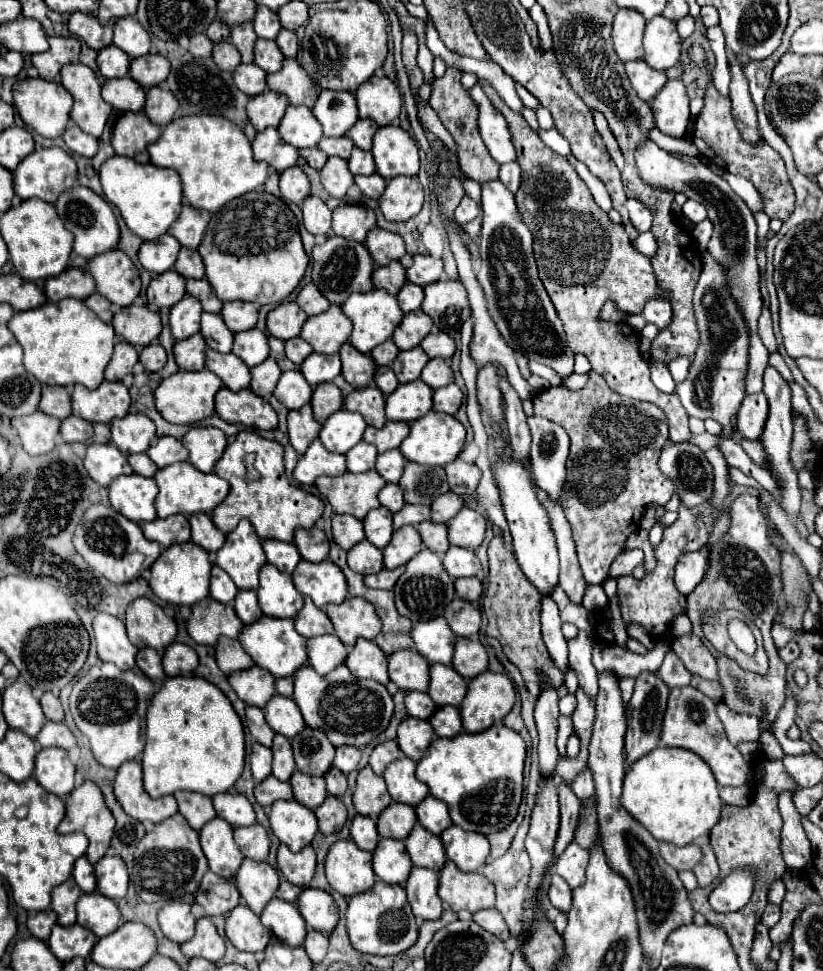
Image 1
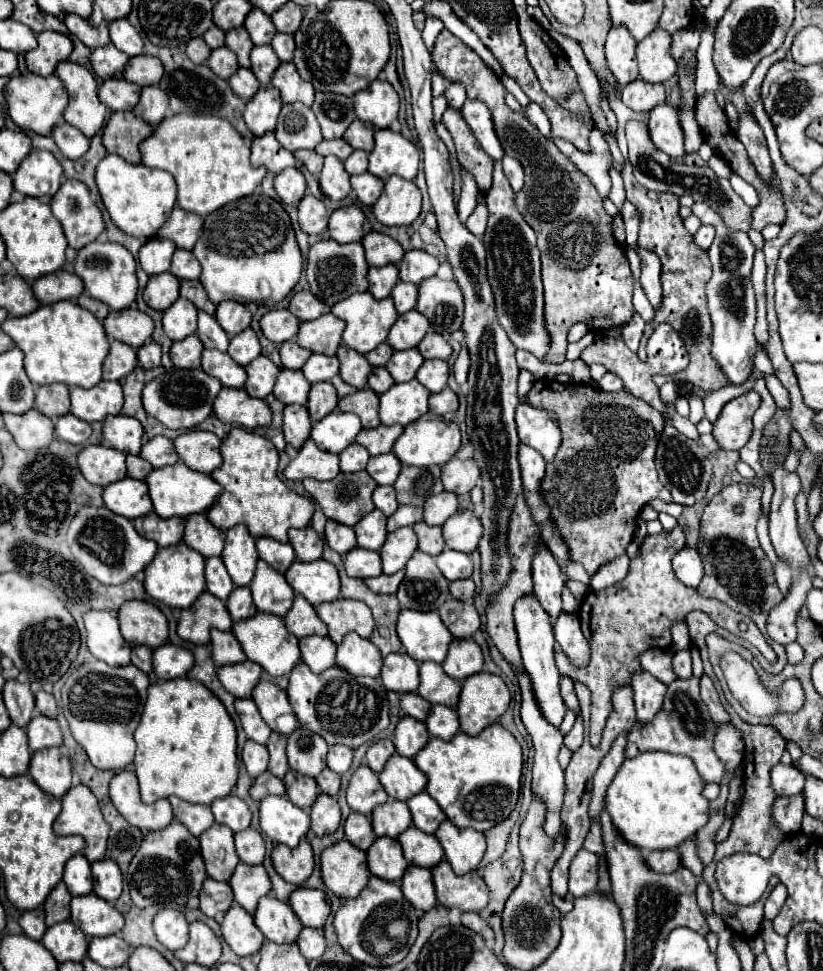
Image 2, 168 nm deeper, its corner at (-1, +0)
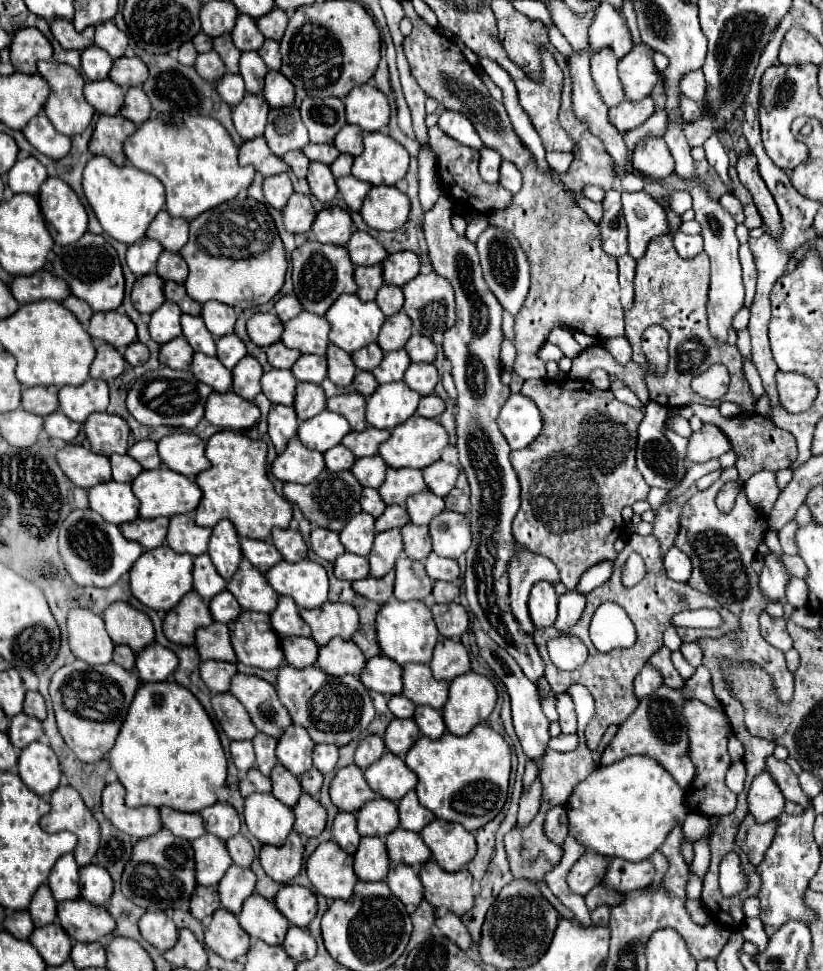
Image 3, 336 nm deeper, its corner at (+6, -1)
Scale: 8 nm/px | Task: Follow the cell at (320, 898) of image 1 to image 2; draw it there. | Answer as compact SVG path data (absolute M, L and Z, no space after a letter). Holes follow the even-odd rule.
M298 887L290 893L288 901L304 927L322 929L322 925L326 923L326 917L330 915L330 903L326 901L324 891L320 889Z

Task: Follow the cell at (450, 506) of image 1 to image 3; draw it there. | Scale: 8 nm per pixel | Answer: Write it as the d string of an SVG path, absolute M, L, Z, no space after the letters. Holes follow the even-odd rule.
M429 490L407 498L407 512L411 516L411 522L417 526L429 524L431 518L435 518L435 514L441 514L443 510L445 510L443 498L431 494Z

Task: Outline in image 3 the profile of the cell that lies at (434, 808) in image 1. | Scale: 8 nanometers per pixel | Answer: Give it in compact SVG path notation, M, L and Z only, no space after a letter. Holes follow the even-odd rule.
M411 790L409 794L405 794L405 798L399 802L399 816L401 816L401 828L411 830L411 832L419 832L423 830L423 826L431 824L435 820L435 814L431 814L431 810L427 810L425 806L419 804L417 794Z

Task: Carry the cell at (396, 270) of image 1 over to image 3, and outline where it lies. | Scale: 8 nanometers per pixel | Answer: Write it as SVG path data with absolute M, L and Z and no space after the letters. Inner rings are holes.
M375 264L375 266L357 266L355 268L355 282L359 286L357 296L363 302L371 302L375 300L375 294L379 290L379 286L383 286L383 266Z

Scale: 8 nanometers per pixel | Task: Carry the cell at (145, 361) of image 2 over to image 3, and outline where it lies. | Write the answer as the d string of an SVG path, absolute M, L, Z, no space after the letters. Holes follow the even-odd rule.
M133 342L133 344L127 346L127 350L125 350L125 360L127 360L131 366L141 366L141 364L147 362L147 358L149 358L149 350L147 350L147 346L141 344L141 342Z

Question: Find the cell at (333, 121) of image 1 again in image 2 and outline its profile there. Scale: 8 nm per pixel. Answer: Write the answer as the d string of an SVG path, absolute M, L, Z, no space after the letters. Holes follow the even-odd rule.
M318 91L312 105L316 119L322 127L324 139L340 139L348 125L354 121L354 103L350 97Z

